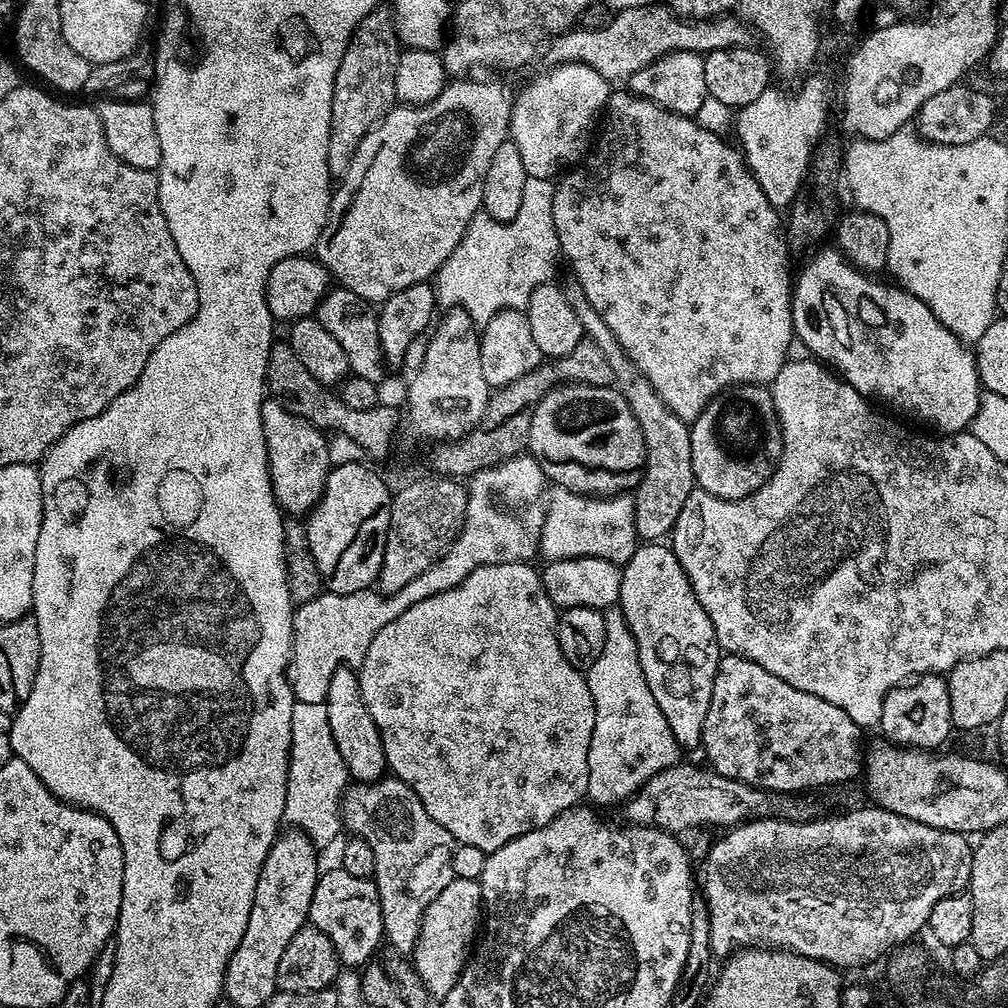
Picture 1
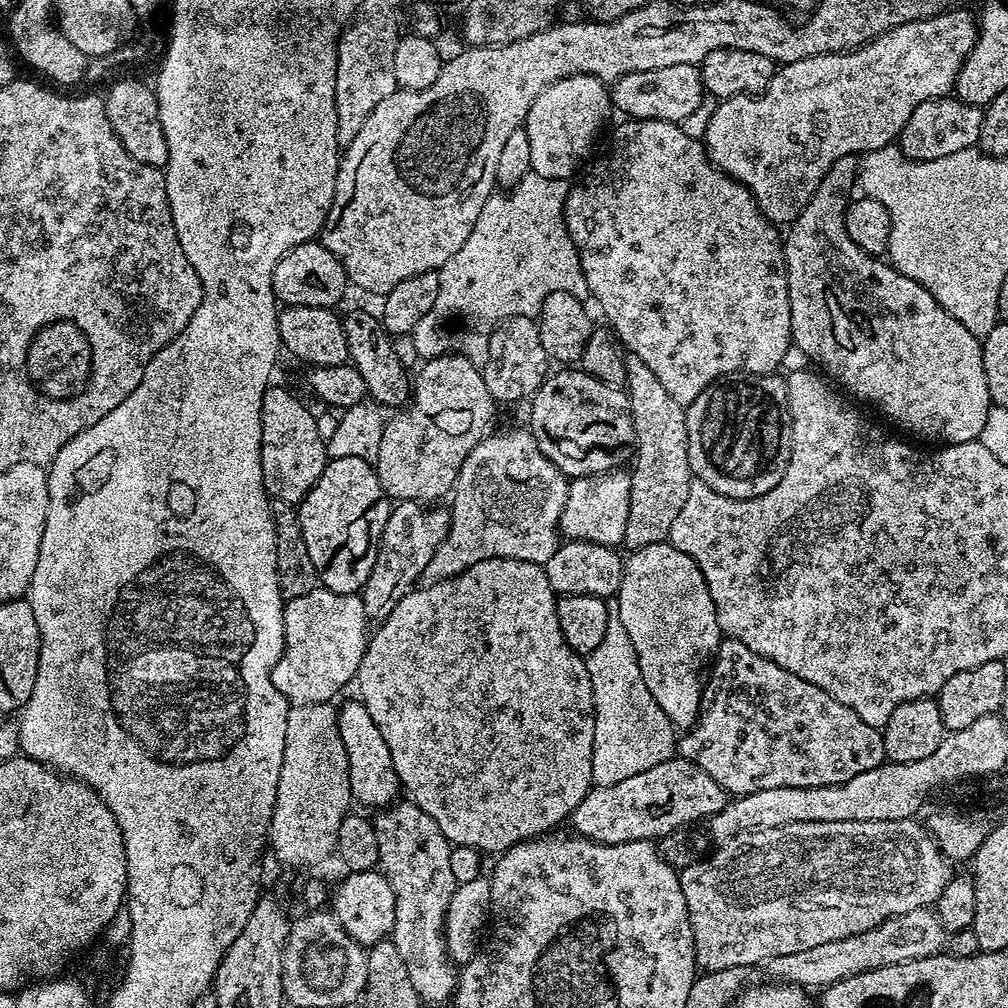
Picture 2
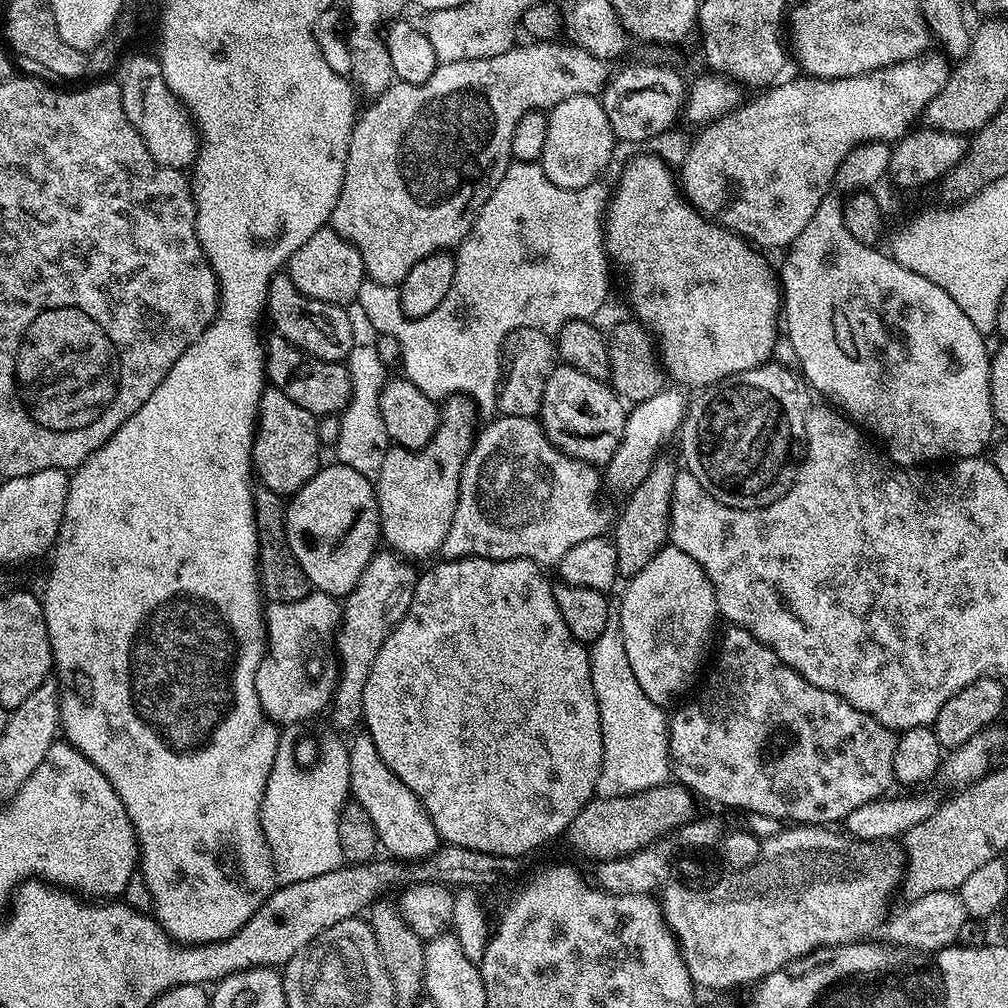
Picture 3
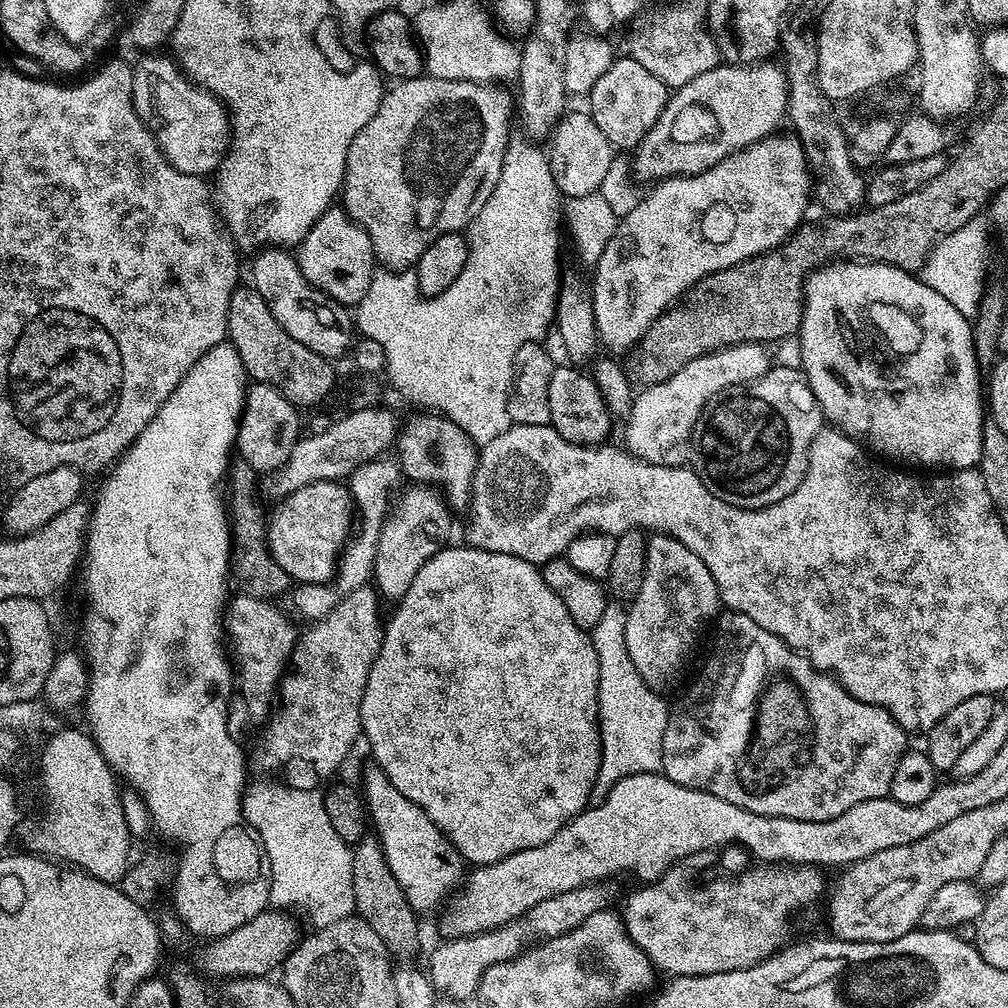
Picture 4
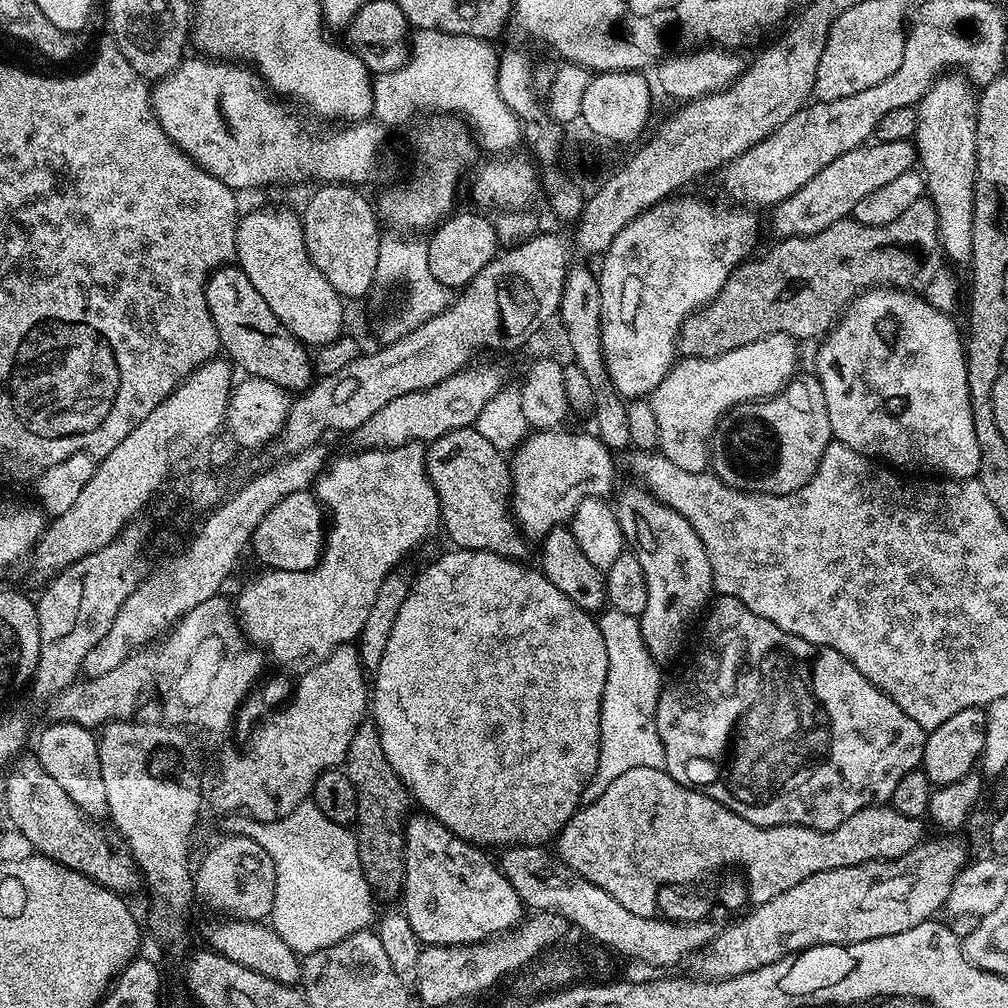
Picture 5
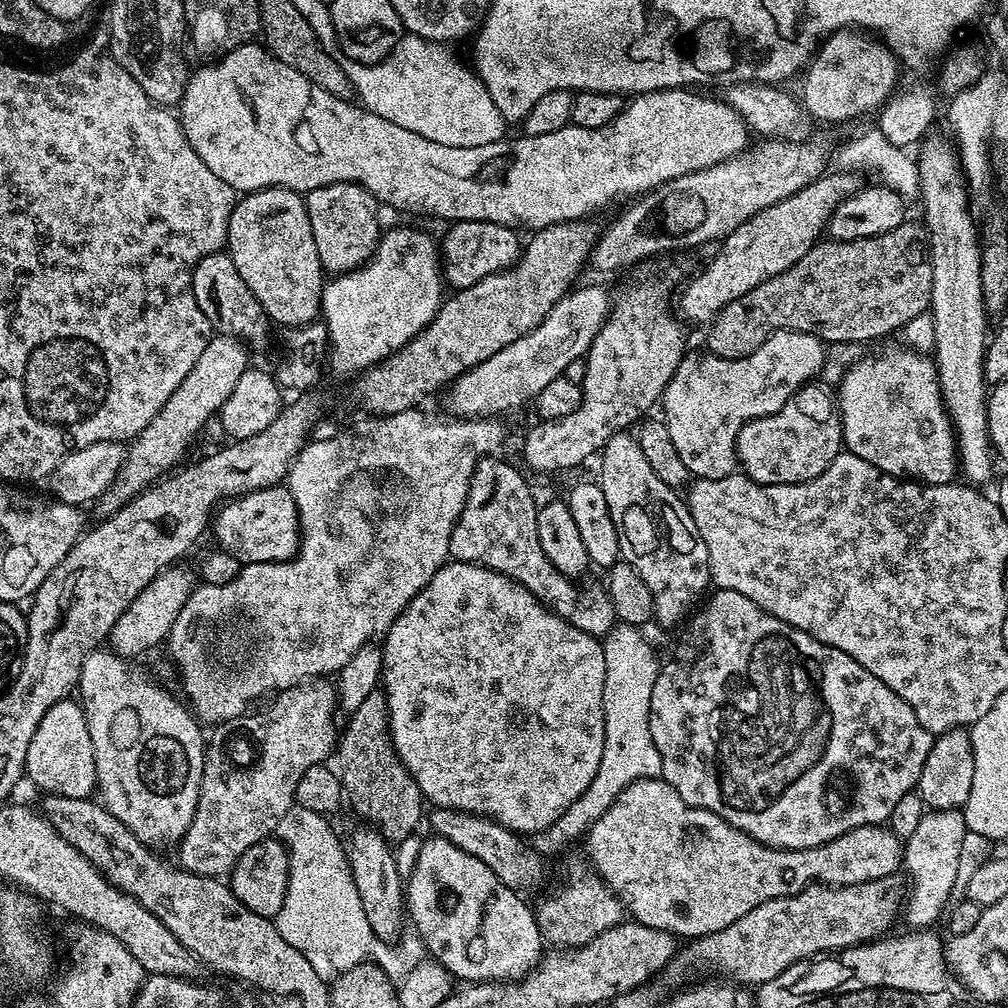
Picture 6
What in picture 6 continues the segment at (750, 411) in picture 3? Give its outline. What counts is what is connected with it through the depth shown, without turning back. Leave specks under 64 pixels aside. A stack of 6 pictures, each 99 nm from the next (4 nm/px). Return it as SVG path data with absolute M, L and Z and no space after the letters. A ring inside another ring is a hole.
M817 382L803 384L778 410L742 426L736 459L743 475L759 484L797 484L818 478L842 450L844 435L837 401Z

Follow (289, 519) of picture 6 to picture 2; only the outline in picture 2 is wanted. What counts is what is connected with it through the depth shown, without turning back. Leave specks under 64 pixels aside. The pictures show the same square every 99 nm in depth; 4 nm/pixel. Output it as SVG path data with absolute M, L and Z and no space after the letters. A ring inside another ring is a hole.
M354 457L329 459L318 482L314 482L306 498L298 505L302 538L305 539L310 559L314 562L314 570L323 587L329 588L334 594L347 596L359 593L363 589L366 578L370 578L370 570L374 570L382 530L393 507L393 501L384 493L382 482L371 463Z

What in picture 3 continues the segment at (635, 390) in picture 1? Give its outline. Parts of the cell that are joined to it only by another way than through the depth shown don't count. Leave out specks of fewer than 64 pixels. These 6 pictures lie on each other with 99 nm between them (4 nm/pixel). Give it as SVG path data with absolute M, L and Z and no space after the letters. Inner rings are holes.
M658 460L652 465L650 474L628 497L628 504L623 508L620 520L615 521L612 541L618 553L620 576L631 578L641 572L654 554L660 552L669 541L671 531L671 507L673 486L678 468L670 462Z

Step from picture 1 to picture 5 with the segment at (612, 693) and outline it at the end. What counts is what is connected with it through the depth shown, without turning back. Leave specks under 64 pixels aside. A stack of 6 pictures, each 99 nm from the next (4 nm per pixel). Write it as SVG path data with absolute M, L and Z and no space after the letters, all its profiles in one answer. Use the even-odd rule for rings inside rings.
M608 606L599 613L598 623L602 642L606 642L606 690L602 694L600 711L598 770L594 770L594 778L590 778L582 794L581 805L602 798L606 786L610 786L614 778L626 774L626 770L634 770L637 766L664 767L662 738L658 738L656 729L656 706L662 687L661 665L646 650L640 617Z

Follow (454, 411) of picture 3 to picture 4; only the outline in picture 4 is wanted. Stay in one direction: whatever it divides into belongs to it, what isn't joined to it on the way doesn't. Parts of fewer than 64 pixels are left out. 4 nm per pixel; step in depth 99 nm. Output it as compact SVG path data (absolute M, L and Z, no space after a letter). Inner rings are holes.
M405 487L399 493L395 503L391 505L378 538L378 550L372 575L374 587L385 601L400 601L406 594L406 590L410 590L410 582L414 582L418 570L422 570L422 566L426 566L426 562L430 562L434 554L449 547L451 541L448 539L452 536L454 512L448 507L447 500L435 487L408 487L412 488Z

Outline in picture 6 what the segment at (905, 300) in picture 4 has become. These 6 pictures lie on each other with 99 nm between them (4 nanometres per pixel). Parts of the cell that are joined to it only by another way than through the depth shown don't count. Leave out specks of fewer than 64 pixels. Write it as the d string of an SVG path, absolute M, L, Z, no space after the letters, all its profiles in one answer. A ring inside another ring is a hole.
M888 348L881 356L864 356L857 364L848 368L848 373L840 380L840 396L838 392L838 411L840 425L844 435L843 447L854 453L858 458L870 462L878 470L891 476L899 476L917 481L921 484L951 484L958 476L958 457L956 455L956 433L952 427L952 419L944 409L944 399L940 393L940 379L936 373L936 362L931 355L923 356L920 352L911 352L908 348Z

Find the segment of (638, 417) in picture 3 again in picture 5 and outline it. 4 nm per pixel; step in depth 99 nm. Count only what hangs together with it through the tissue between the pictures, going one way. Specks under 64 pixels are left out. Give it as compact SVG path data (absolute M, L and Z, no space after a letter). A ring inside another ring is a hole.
M779 332L765 340L750 342L750 346L738 346L738 350L730 350L730 354L718 358L689 356L673 364L650 397L660 431L658 448L662 455L682 470L705 471L710 464L712 435L720 417L737 404L766 400L780 393L797 375L796 348L797 341Z

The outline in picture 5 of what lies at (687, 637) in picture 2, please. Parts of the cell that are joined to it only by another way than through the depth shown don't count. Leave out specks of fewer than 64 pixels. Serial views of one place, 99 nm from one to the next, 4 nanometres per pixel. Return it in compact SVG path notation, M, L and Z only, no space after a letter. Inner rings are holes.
M621 487L620 497L618 492L614 507L622 530L631 539L632 536L636 539L634 553L645 575L646 608L639 616L642 638L652 657L657 662L665 662L664 660L672 660L679 654L692 619L696 615L699 617L713 599L710 558L706 558L702 538L694 534L694 526L690 526L690 522L686 522L682 514L657 500L643 487L635 487Z

